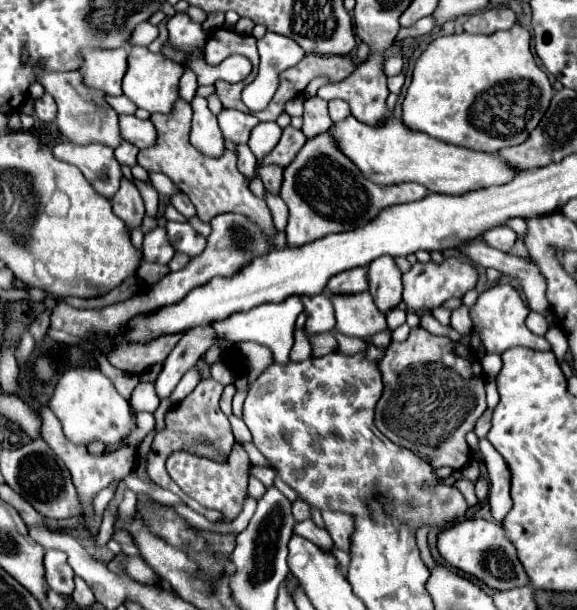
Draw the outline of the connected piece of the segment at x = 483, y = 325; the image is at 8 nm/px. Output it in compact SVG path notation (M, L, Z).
M496 284L494 288L482 292L478 296L476 306L470 312L474 326L480 328L488 354L502 354L504 350L508 350L512 346L522 346L522 348L530 348L530 350L552 350L544 336L536 336L526 328L526 324L524 324L526 314L528 314L528 306L520 298L519 292L516 292L510 284Z

